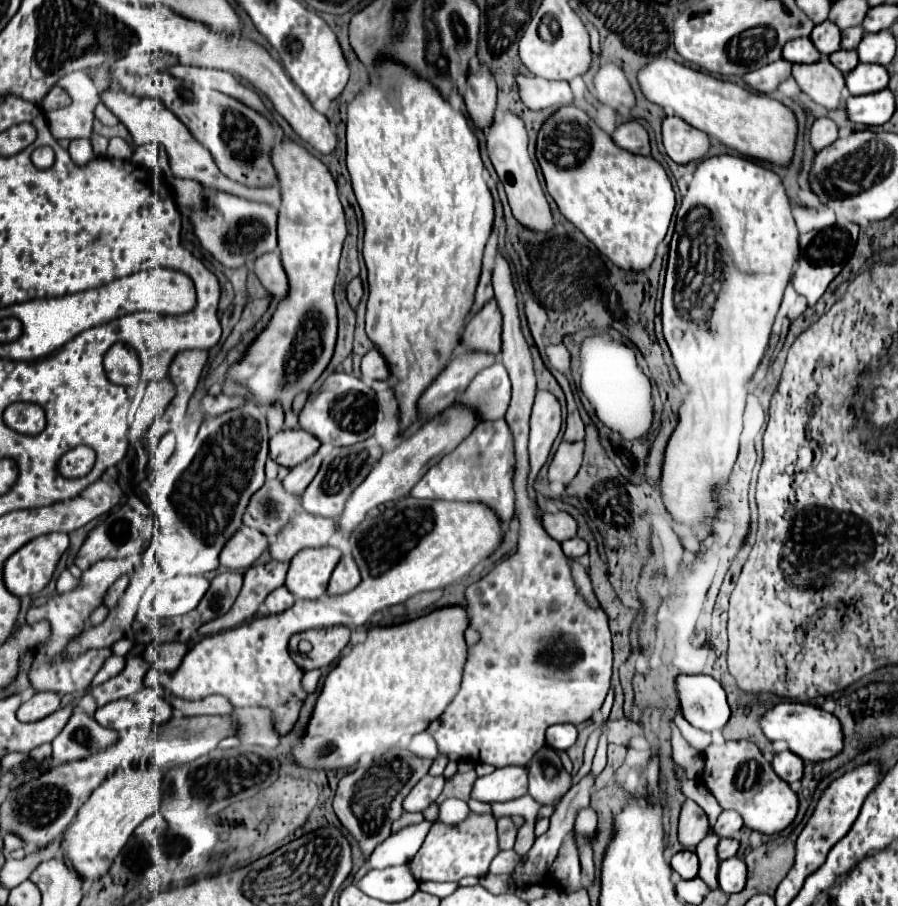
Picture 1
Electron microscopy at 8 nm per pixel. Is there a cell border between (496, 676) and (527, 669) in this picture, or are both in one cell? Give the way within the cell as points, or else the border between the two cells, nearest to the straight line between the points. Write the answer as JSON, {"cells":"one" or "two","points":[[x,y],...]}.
{"cells":"one","points":[[511,676]]}

